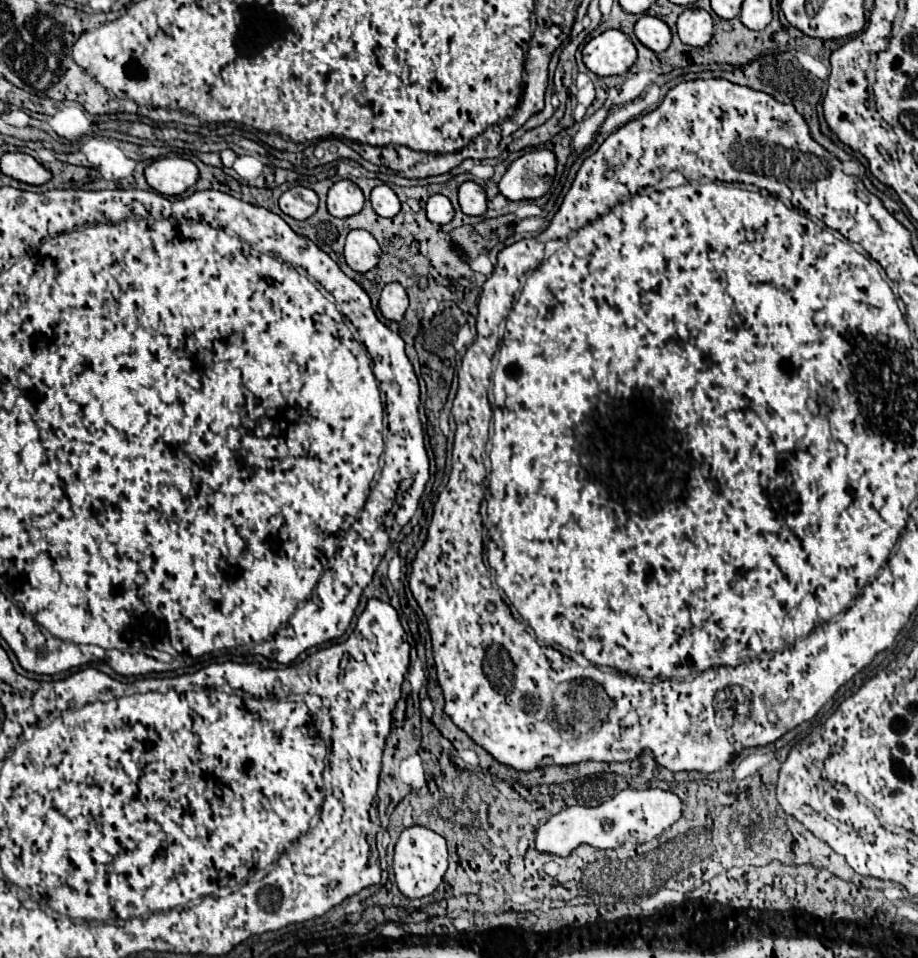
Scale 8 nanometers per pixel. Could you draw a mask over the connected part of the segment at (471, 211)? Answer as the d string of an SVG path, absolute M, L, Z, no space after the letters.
M464 181L460 185L458 201L466 215L484 215L486 213L486 193L474 181Z

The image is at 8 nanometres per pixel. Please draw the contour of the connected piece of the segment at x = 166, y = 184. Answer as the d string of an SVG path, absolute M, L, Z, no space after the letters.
M162 157L144 169L148 185L162 195L180 195L198 179L198 169L192 161L180 157Z

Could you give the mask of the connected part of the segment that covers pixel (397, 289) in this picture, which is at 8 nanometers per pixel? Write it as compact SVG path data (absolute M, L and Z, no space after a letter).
M388 283L382 289L380 303L378 303L382 315L392 321L400 321L404 317L404 311L408 307L408 295L400 283Z

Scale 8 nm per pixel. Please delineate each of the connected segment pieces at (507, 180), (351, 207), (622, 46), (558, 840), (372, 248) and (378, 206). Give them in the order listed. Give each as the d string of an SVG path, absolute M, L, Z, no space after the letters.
M534 149L510 163L498 183L498 189L510 201L540 199L550 189L554 171L554 153L548 149Z
M342 179L334 183L328 191L328 211L334 217L346 219L350 215L356 215L364 205L364 195L358 185L354 185L350 179Z
M608 29L586 43L582 61L600 77L624 75L636 61L636 49L622 31Z
M624 789L614 799L608 799L598 807L574 805L552 815L546 823L542 823L536 829L536 851L546 855L568 857L582 843L592 845L596 849L616 849L628 841L644 843L658 837L674 821L678 821L680 811L682 811L682 803L670 791Z
M352 229L346 237L344 245L344 257L346 263L358 271L366 273L378 263L378 255L382 255L382 249L378 247L378 241L372 233L366 233L364 229Z
M376 185L370 193L370 203L374 207L374 211L380 215L380 211L384 211L384 217L394 217L400 211L400 199L396 197L396 193L388 187L388 185Z

